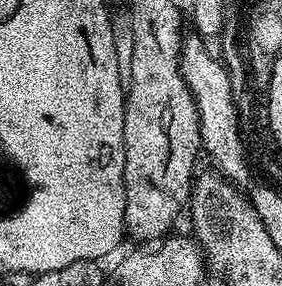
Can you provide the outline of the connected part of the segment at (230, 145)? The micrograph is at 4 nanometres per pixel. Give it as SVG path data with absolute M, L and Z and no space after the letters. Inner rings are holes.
M187 37L183 41L178 67L182 70L182 78L196 104L202 150L205 157L206 154L210 157L210 162L214 165L211 167L227 182L243 184L242 182L249 180L252 170L248 165L247 151L242 151L244 138L239 131L238 108L235 106L233 86L230 83L230 71L206 51L207 43L201 37L193 37Z

